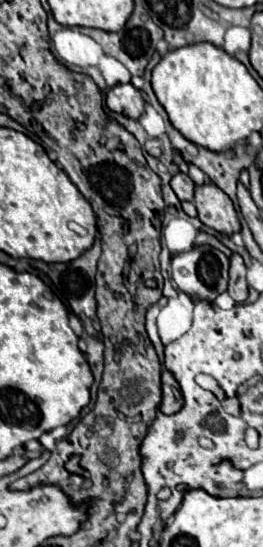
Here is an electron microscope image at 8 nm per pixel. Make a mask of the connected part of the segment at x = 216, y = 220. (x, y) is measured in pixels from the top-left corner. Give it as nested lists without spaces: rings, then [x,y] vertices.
[[[214,183],[196,187],[194,205],[198,209],[198,219],[206,227],[218,233],[224,233],[228,237],[234,233],[240,233],[240,221],[230,197],[222,189],[218,189]]]

